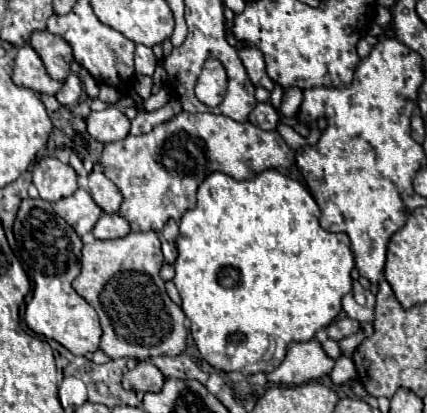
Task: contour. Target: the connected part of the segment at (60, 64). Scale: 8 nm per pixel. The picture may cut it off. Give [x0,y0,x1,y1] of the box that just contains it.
[29,31,73,81]

